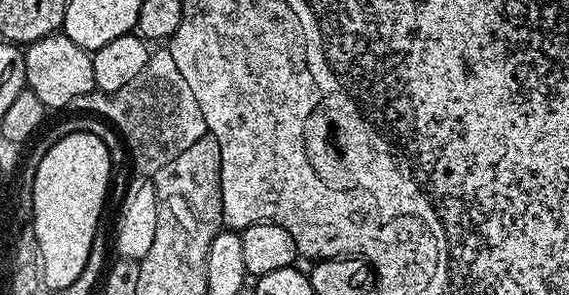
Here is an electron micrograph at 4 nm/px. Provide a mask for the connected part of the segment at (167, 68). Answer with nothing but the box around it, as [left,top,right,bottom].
[69,48,207,178]

